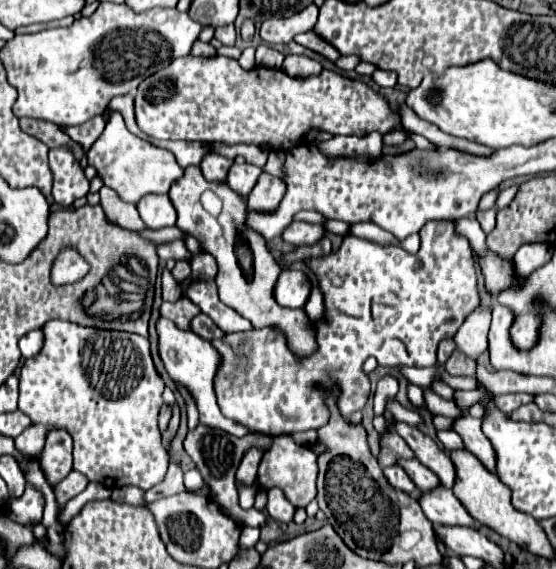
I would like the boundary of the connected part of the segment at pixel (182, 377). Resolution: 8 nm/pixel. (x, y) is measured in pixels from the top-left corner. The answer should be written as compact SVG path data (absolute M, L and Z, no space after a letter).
M166 318L158 320L158 336L160 336L158 350L160 350L160 356L164 360L164 366L170 374L170 378L190 392L190 396L194 398L196 408L200 412L200 422L206 426L212 426L212 420L214 420L214 376L216 376L216 370L220 370L218 350L208 340L200 338L198 334L176 328L176 324Z

